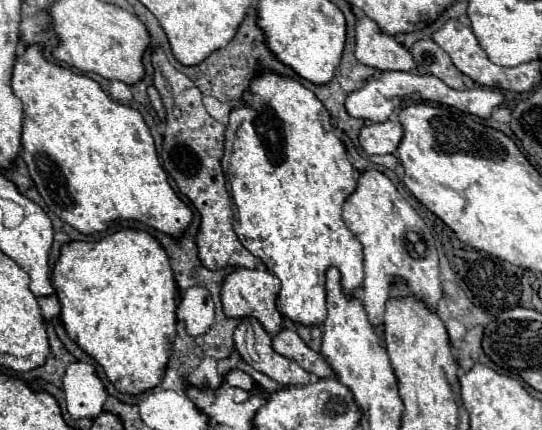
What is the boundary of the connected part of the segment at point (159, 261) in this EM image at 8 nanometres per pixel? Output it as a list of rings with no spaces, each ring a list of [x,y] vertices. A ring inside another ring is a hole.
[[[123,228],[97,242],[67,242],[53,266],[53,288],[61,304],[61,318],[67,320],[67,334],[91,358],[95,358],[119,392],[141,394],[155,388],[161,378],[175,338],[175,278],[163,246],[145,230]]]

